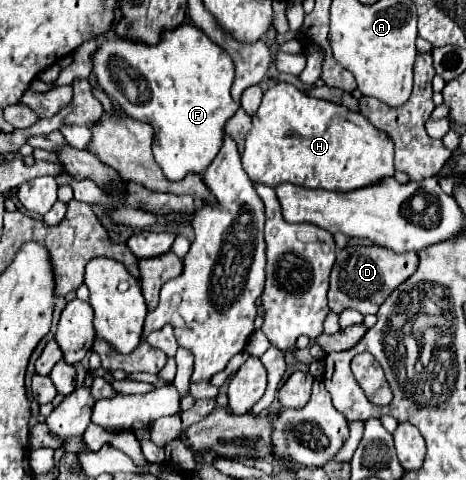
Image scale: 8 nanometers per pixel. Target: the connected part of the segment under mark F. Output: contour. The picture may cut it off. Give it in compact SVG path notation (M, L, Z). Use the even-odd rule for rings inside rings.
M181 24L165 32L161 44L147 46L131 40L105 40L93 54L99 88L119 102L131 118L155 128L153 154L169 180L201 174L221 150L225 122L237 112L231 98L233 60L197 26ZM127 72L141 78L127 78Z

